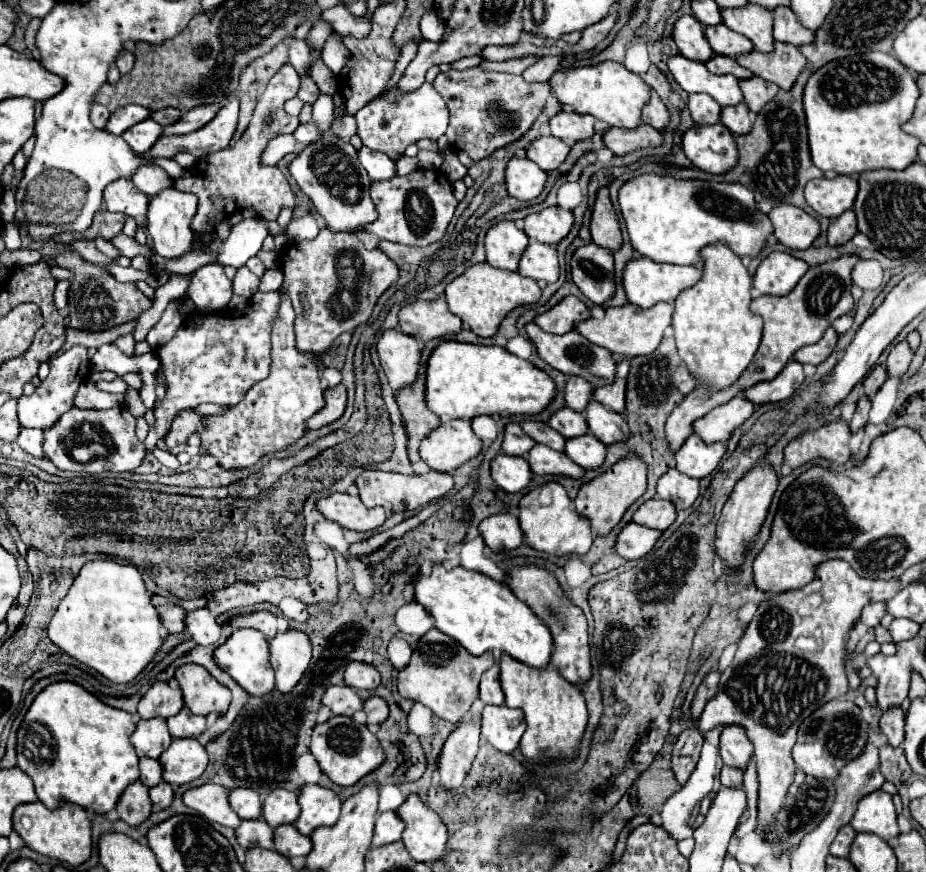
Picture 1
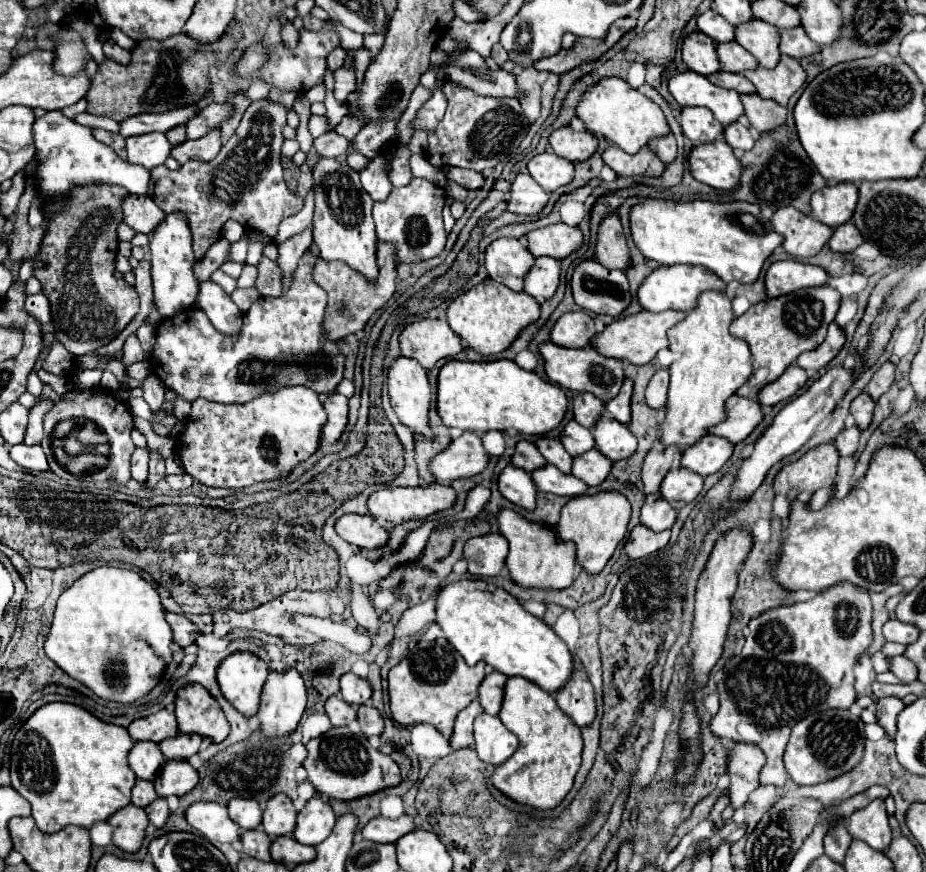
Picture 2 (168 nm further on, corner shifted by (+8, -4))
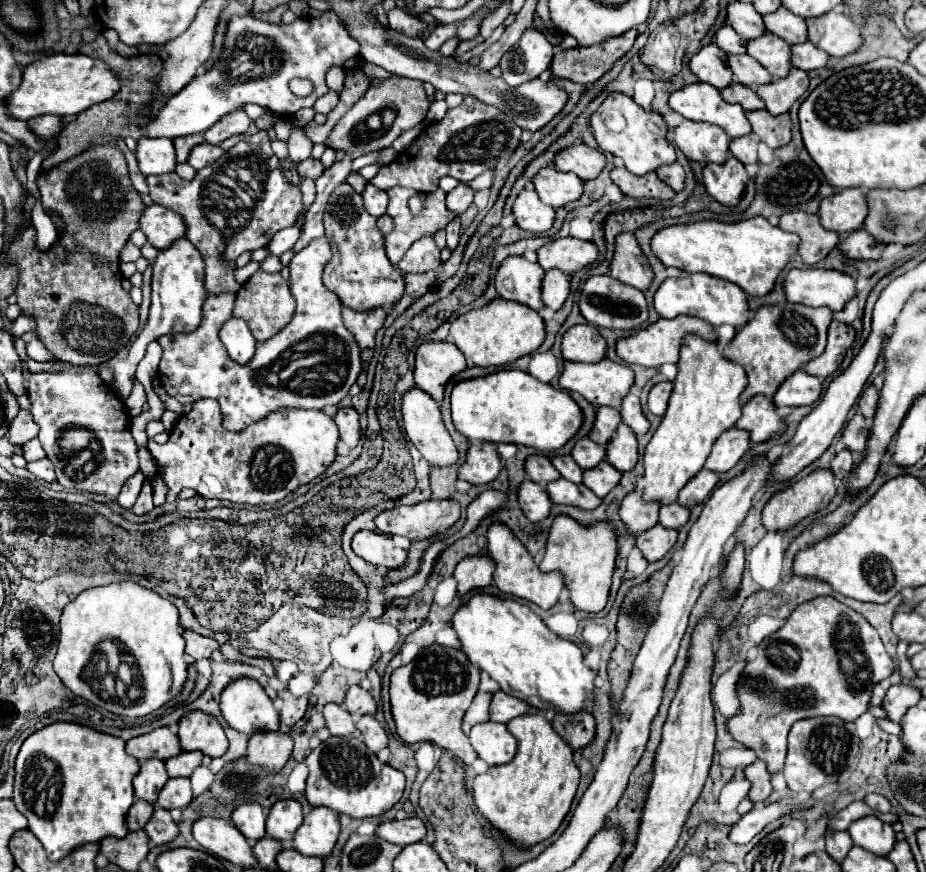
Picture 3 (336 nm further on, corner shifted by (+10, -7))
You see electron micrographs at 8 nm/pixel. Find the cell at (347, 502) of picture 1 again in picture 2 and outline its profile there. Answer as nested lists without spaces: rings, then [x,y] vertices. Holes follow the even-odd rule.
[[[346,514],[336,524],[336,534],[356,548],[384,548],[388,544],[388,532],[372,516]]]

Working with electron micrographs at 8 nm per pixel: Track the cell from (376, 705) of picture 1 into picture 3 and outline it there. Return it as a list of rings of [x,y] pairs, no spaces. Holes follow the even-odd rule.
[[[372,715],[360,717],[360,719],[356,721],[356,727],[358,727],[358,731],[362,733],[364,743],[368,745],[368,749],[372,749],[374,753],[376,753],[378,749],[382,749],[382,747],[388,745],[388,737],[386,737],[384,727],[382,727]]]

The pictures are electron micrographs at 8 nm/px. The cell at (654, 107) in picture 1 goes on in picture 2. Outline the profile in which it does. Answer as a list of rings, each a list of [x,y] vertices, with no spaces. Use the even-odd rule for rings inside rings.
[[[666,136],[662,140],[654,140],[654,144],[650,144],[650,150],[664,162],[664,164],[670,164],[676,160],[676,140],[674,136]]]

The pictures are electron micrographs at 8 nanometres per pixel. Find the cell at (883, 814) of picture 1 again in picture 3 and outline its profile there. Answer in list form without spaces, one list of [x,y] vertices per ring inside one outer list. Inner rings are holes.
[[[866,815],[862,819],[856,819],[848,829],[854,845],[868,849],[876,855],[888,855],[896,843],[892,825],[880,821],[874,815]]]

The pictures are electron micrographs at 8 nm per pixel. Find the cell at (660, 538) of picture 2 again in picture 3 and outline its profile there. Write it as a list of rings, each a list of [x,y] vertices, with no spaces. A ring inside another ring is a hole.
[[[656,525],[636,537],[636,547],[642,551],[648,563],[654,563],[672,549],[676,537],[678,537],[676,529],[664,529],[662,525]]]

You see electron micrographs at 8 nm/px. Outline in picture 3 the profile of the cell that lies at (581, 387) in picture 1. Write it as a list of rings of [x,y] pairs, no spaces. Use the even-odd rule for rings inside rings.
[[[598,407],[598,409],[596,409],[594,425],[592,425],[588,437],[590,437],[592,441],[596,441],[598,445],[606,445],[606,443],[610,441],[610,437],[614,435],[618,423],[620,423],[620,411],[618,411],[618,409]]]

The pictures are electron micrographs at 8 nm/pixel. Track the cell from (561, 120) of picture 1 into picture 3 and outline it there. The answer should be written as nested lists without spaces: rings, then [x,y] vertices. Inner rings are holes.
[[[580,143],[558,151],[554,157],[554,165],[558,171],[576,173],[582,181],[588,181],[598,177],[598,173],[606,165],[606,157],[602,151]]]

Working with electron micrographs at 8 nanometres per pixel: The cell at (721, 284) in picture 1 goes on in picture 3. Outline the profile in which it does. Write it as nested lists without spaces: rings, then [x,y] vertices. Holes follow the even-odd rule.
[[[684,335],[676,365],[678,375],[668,409],[644,453],[644,477],[640,483],[644,501],[674,503],[678,491],[704,467],[718,435],[730,429],[742,415],[740,393],[746,387],[744,369],[726,359],[718,351],[716,341],[706,341],[700,335]]]

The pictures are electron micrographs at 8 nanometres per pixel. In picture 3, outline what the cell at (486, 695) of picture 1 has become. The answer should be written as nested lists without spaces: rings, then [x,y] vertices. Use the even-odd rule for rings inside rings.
[[[494,691],[492,701],[490,701],[490,719],[498,723],[508,723],[510,719],[522,715],[528,711],[528,703],[522,699],[512,699],[512,695],[504,695],[504,691]]]

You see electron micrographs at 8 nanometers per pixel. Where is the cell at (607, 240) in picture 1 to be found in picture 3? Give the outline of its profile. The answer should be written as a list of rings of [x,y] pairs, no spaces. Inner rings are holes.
[[[620,233],[616,237],[614,257],[610,261],[608,275],[640,291],[646,291],[650,287],[654,273],[632,233]]]

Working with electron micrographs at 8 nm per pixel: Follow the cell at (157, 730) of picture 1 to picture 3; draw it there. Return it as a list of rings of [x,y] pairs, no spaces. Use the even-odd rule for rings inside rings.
[[[146,759],[144,763],[140,763],[140,771],[136,773],[134,793],[140,799],[146,799],[146,801],[150,801],[154,805],[156,797],[158,797],[158,793],[164,787],[166,781],[168,781],[168,773],[164,769],[164,761]]]

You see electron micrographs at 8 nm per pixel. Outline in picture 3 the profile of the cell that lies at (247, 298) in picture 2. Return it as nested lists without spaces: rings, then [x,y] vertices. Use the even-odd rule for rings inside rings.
[[[256,271],[240,287],[240,291],[236,295],[234,315],[242,317],[248,323],[248,327],[256,339],[270,339],[276,331],[280,331],[292,319],[292,313],[294,313],[294,299],[290,295],[288,283],[278,273],[270,275],[264,271]]]

